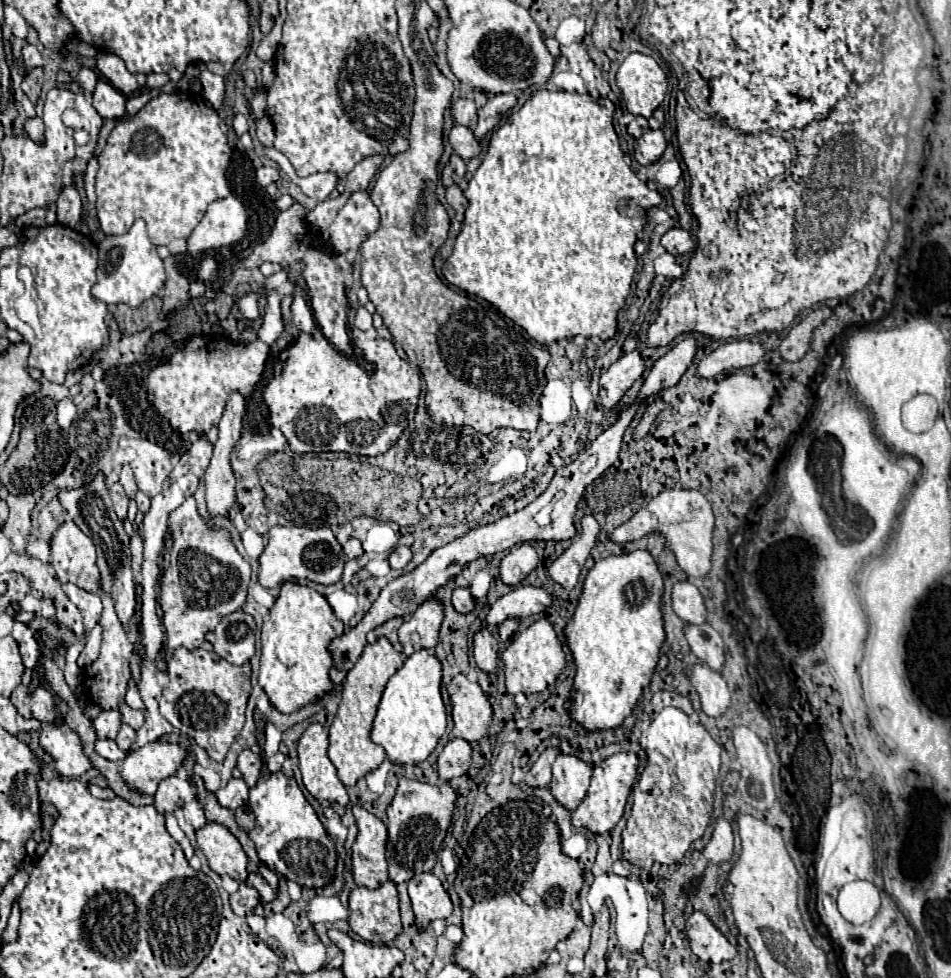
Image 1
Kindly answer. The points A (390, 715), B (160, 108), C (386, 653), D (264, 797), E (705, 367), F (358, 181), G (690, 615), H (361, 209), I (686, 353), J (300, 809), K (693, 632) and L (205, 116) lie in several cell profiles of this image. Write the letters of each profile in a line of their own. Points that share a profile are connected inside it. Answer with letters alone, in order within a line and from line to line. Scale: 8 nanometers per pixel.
A
B L
C
D J
E
F
G
H
I
K

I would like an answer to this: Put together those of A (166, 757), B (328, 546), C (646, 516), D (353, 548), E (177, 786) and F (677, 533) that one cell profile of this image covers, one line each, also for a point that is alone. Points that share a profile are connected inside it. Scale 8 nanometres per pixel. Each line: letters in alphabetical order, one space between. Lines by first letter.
A
B
C F
D
E

